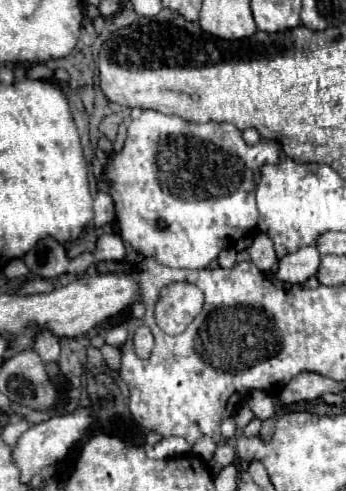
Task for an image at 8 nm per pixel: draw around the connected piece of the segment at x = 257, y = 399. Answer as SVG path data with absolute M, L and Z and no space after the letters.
M255 390L255 392L249 396L247 404L249 404L251 412L253 412L259 420L267 420L267 418L271 418L271 416L277 414L275 400L273 400L273 396L269 396L267 392L259 392L259 390Z

